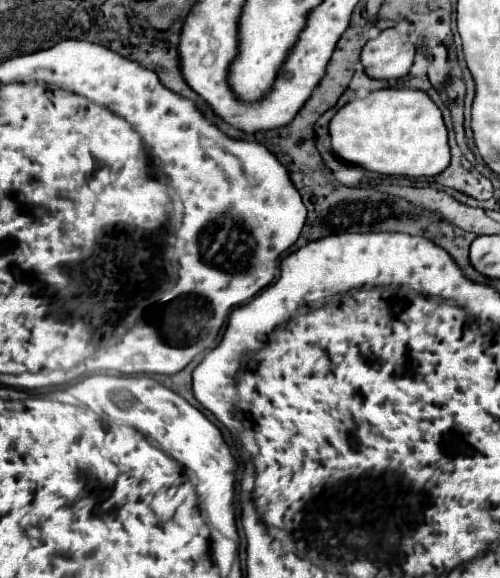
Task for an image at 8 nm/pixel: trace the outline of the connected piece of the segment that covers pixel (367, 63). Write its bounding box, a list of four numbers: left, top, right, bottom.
[361,28,415,80]

